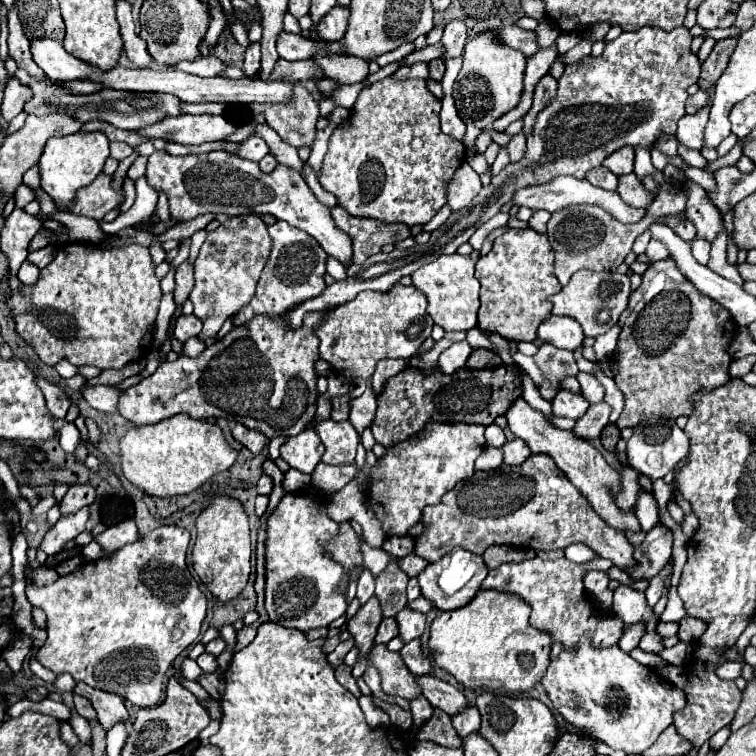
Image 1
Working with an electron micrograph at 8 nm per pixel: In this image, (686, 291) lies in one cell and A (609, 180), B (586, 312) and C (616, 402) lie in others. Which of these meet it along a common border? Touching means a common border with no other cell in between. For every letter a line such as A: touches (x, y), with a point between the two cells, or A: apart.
A: apart
B: touches (626, 307)
C: touches (622, 396)

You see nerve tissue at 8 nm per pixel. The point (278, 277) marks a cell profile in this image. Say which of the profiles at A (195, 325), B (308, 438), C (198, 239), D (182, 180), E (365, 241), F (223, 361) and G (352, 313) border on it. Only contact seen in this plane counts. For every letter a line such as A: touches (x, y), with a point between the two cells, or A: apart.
A: apart
B: apart
C: apart
D: touches (307, 233)
E: apart
F: touches (261, 314)
G: apart

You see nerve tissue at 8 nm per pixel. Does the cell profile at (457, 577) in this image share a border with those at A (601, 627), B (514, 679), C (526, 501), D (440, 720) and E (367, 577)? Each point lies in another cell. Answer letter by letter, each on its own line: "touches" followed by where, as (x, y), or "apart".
A: touches (483, 578)
B: touches (462, 605)
C: touches (456, 547)
D: apart
E: apart

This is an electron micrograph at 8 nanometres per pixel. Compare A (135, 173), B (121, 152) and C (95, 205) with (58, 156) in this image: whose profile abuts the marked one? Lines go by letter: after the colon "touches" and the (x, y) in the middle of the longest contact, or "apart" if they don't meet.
A: apart
B: touches (109, 148)
C: touches (79, 188)

